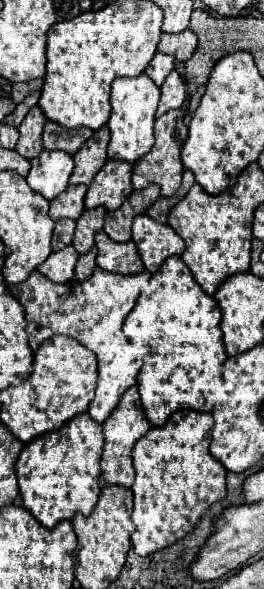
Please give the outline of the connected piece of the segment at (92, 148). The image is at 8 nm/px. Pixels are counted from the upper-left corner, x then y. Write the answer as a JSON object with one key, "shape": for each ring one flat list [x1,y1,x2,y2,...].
{"shape":[[101,127,99,131,93,133,93,139,89,139,85,147,81,147,81,151,73,155,75,169,69,179,71,185,77,185,77,183,89,185,93,181,93,177,107,161,107,143,109,143,109,129]]}

